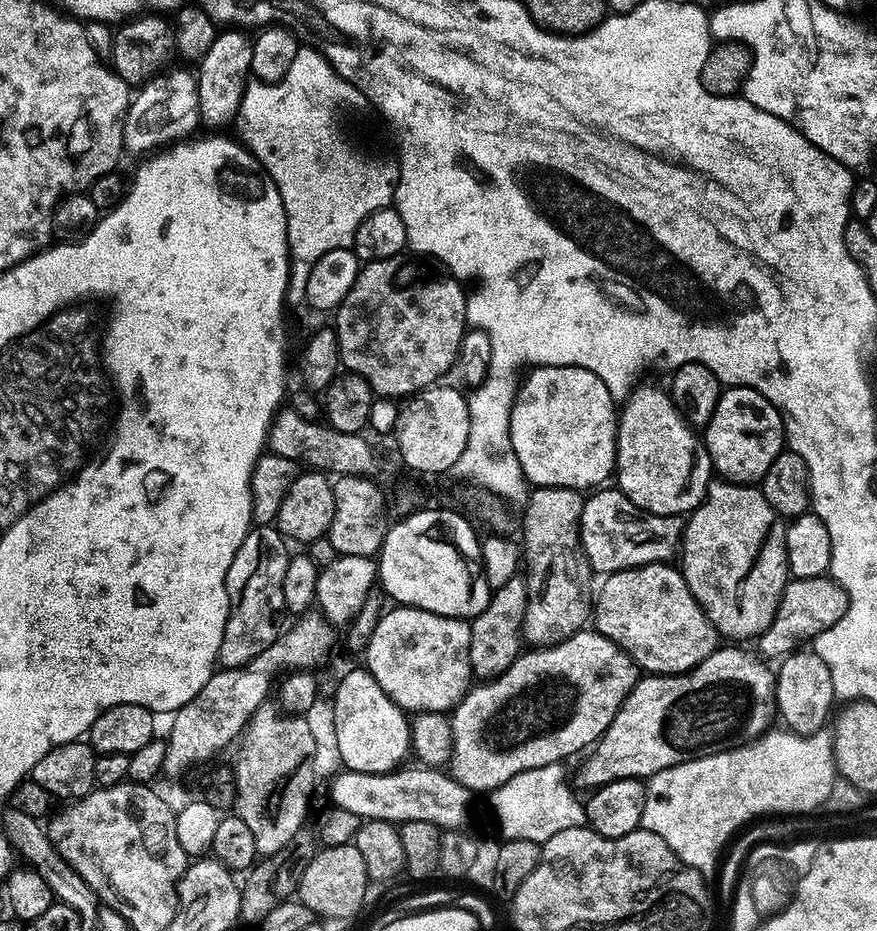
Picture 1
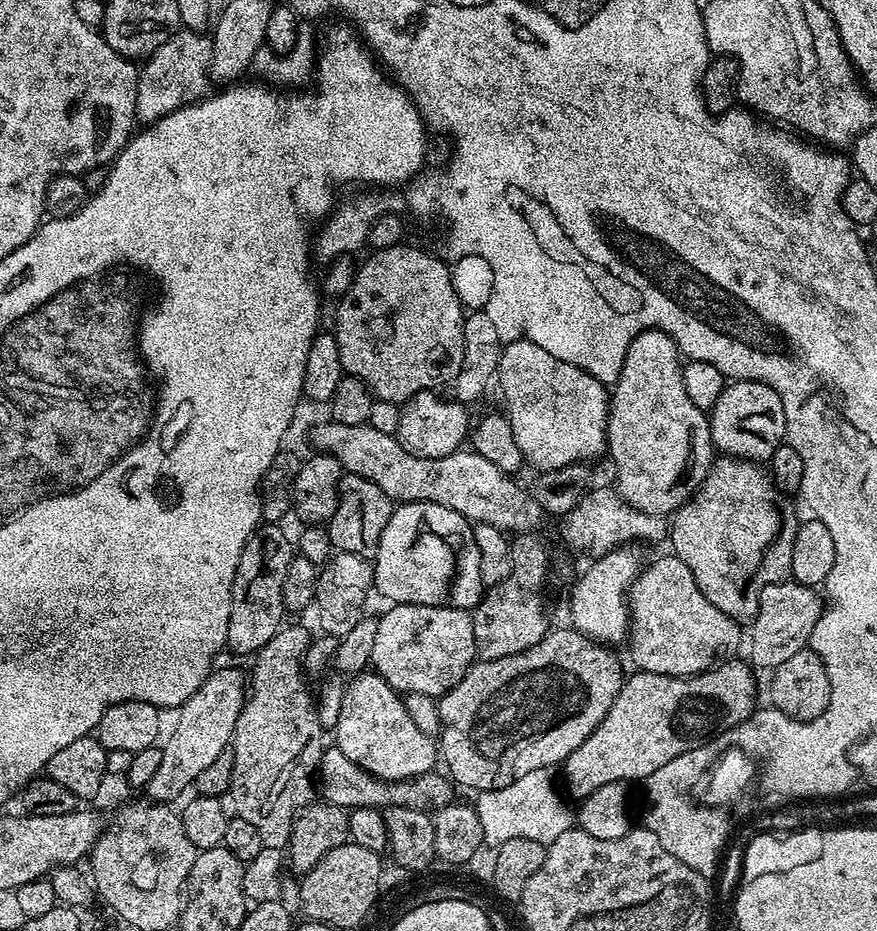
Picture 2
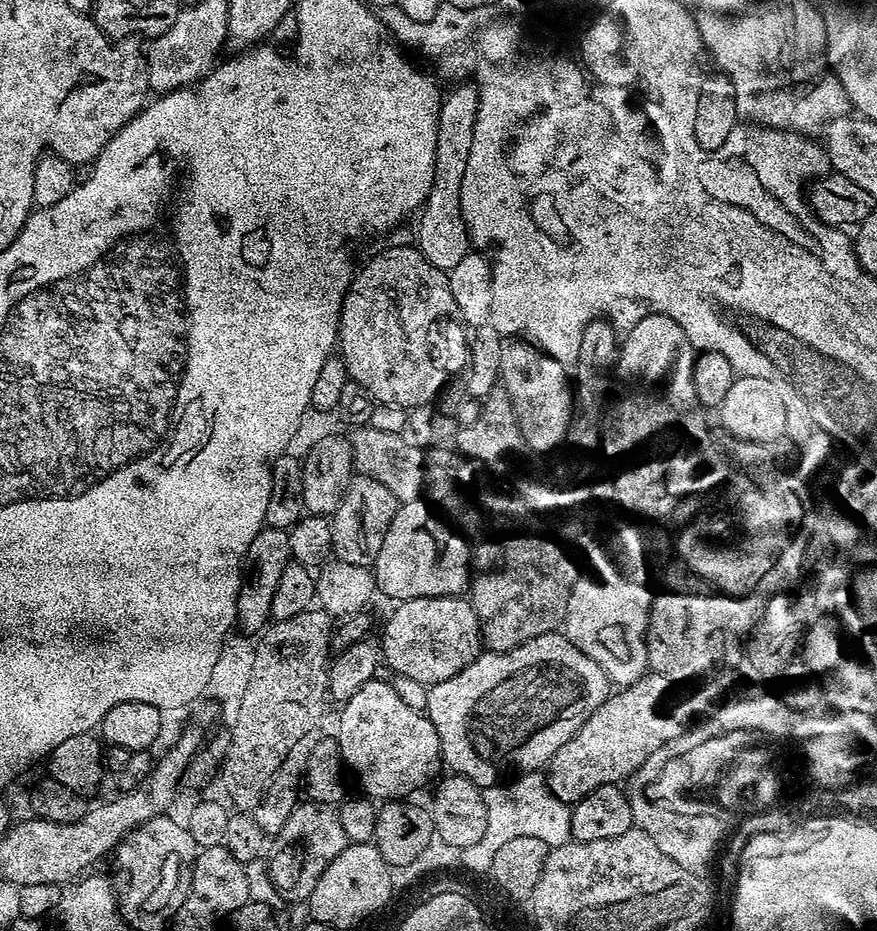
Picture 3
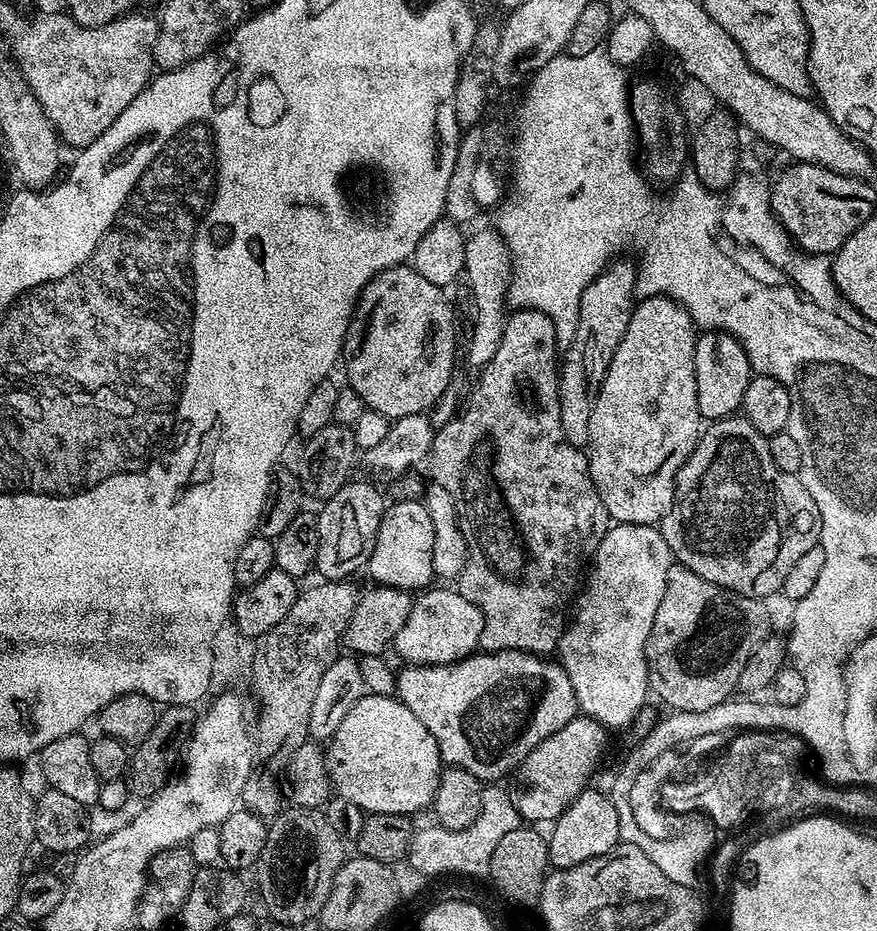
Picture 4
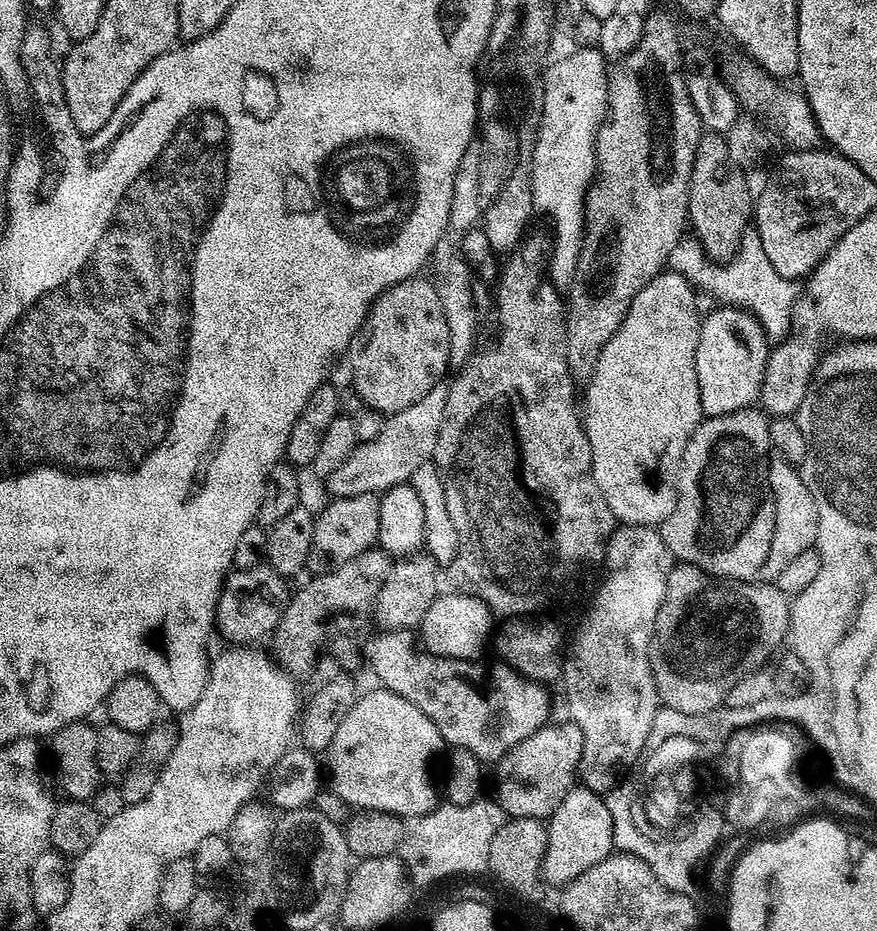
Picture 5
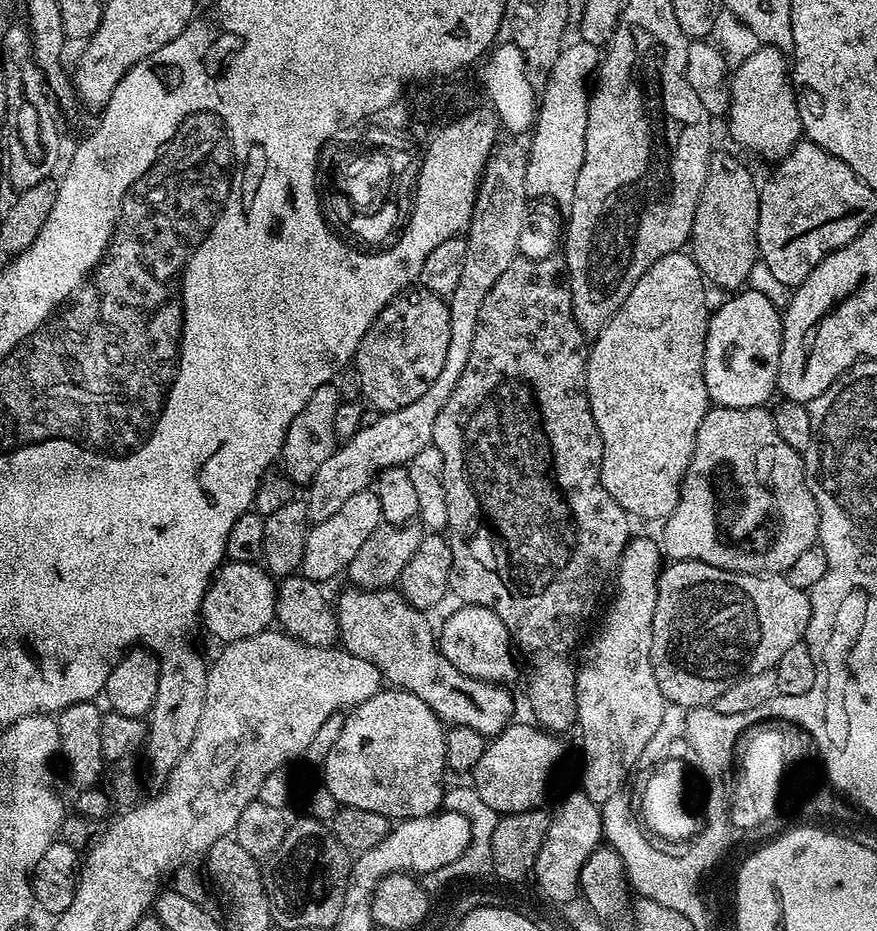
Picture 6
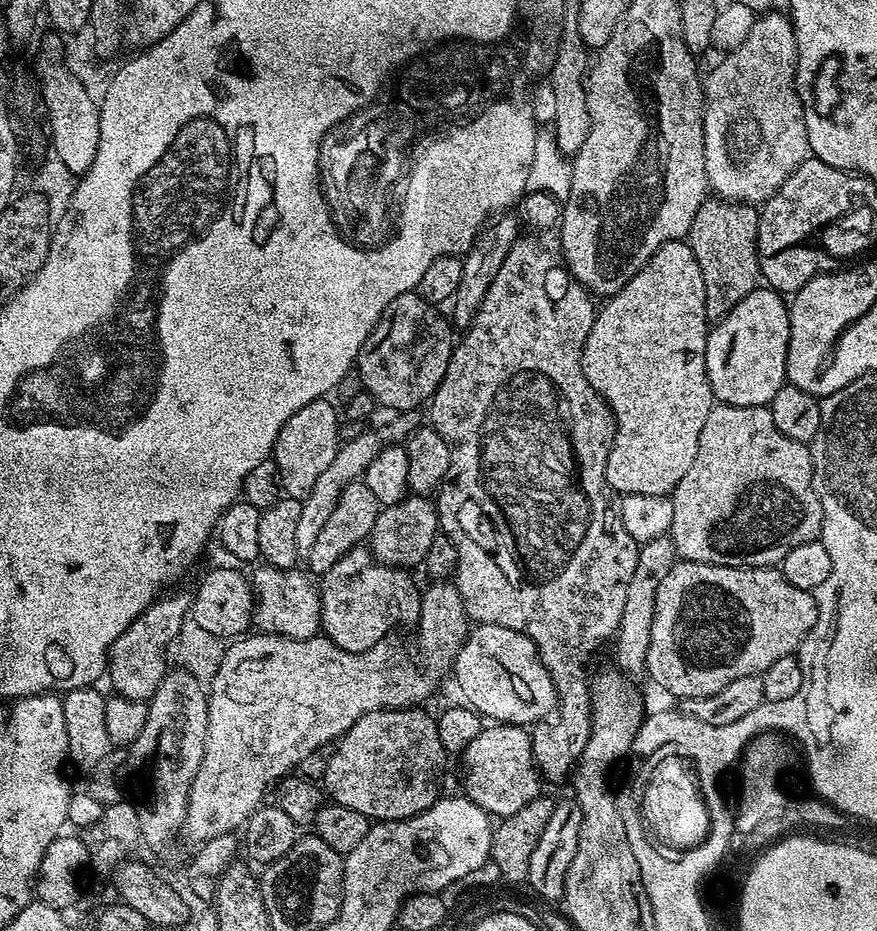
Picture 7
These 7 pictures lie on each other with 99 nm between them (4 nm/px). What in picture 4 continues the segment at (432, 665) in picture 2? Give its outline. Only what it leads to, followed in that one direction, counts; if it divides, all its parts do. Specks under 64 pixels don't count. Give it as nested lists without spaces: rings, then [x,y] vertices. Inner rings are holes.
[[[436,587],[421,591],[413,599],[410,618],[396,635],[394,649],[408,664],[452,664],[455,660],[465,660],[480,648],[484,616],[478,606],[466,602],[455,587]]]

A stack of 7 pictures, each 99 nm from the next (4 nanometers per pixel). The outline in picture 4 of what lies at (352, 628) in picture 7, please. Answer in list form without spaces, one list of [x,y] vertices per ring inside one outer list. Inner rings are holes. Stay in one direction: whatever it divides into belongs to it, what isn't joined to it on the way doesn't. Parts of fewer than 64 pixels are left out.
[[[506,650],[505,652],[485,652],[467,656],[465,660],[455,660],[452,664],[408,664],[404,669],[396,672],[396,696],[408,709],[434,734],[434,738],[440,747],[441,757],[449,765],[457,768],[465,768],[475,774],[482,782],[496,782],[499,776],[515,773],[521,762],[530,754],[540,742],[546,742],[554,730],[562,730],[566,722],[570,722],[577,716],[578,707],[576,705],[576,694],[570,678],[566,674],[563,664],[552,658],[545,658],[543,655],[534,652],[519,652],[518,650]]]

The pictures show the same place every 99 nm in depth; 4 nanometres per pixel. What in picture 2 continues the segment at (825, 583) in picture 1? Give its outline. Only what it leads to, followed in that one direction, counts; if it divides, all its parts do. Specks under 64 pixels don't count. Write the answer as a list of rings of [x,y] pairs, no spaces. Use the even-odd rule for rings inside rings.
[[[792,578],[766,586],[766,590],[762,590],[758,614],[740,633],[739,659],[756,670],[774,670],[782,666],[786,658],[805,651],[814,634],[814,626],[818,626],[818,618],[826,607],[819,595],[821,593],[815,587],[797,583]]]

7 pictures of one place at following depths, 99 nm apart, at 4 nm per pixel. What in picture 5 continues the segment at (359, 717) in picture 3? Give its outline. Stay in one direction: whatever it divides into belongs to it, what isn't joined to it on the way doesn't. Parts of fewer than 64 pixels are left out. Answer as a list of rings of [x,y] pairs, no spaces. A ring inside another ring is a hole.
[[[373,688],[373,692],[364,692],[354,702],[353,709],[340,723],[334,740],[328,746],[326,757],[328,772],[332,775],[331,791],[356,810],[382,810],[401,818],[425,816],[438,803],[438,784],[432,781],[432,763],[440,748],[445,747],[444,739],[438,734],[438,726],[434,726],[434,722],[430,722],[430,718],[426,718],[426,714],[422,714],[414,702],[406,702],[406,698],[387,688]]]

